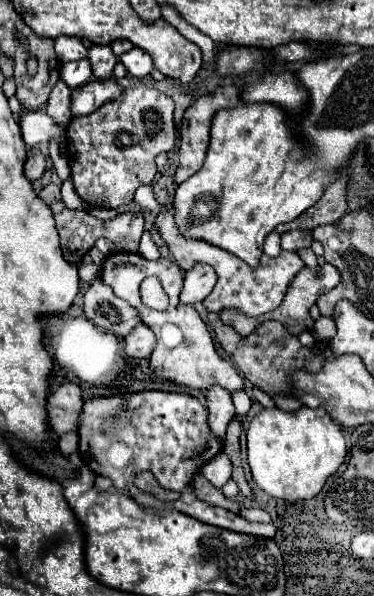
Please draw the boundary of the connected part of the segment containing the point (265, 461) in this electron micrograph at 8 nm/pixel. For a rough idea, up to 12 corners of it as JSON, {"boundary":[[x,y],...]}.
{"boundary":[[323,408],[249,422],[255,484],[315,498],[347,454]]}

